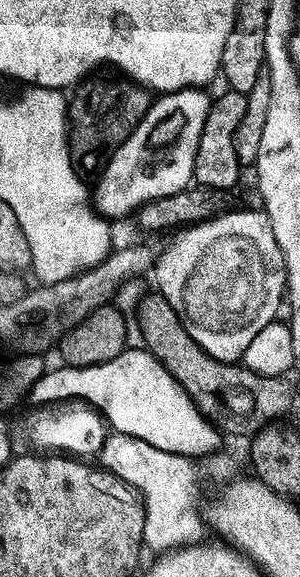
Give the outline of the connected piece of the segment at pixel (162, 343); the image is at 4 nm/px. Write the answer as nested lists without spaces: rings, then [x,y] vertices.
[[[160,292],[153,293],[144,295],[138,302],[137,333],[140,334],[146,330],[146,335],[141,338],[142,342],[150,338],[145,349],[153,353],[163,368],[188,391],[202,395],[205,390],[217,390],[219,394],[226,394],[226,398],[230,398],[230,394],[234,394],[234,390],[230,390],[230,386],[234,386],[234,382],[238,382],[238,378],[246,378],[246,374],[242,374],[242,365],[221,362],[203,352],[200,344],[196,344],[196,340],[192,340],[192,336],[183,326],[178,313],[168,304],[164,295]]]

